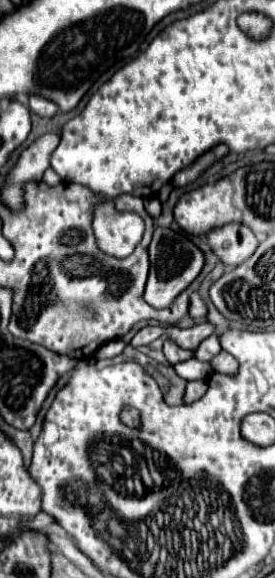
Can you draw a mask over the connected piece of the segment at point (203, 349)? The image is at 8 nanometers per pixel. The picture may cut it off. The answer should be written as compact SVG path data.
M214 333L214 335L210 335L210 337L206 337L200 345L198 345L198 349L196 349L196 359L198 361L210 361L214 355L218 355L218 351L220 351L220 345L218 345L218 335Z

